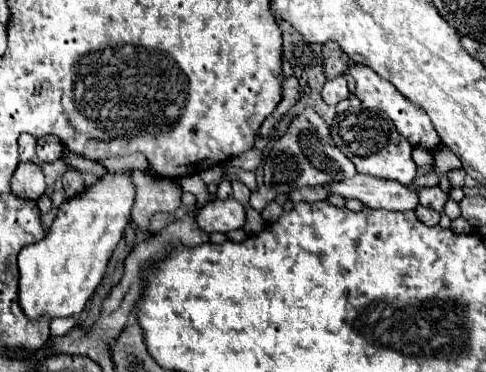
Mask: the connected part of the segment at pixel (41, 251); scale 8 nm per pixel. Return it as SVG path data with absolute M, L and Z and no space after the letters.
M122 169L122 171L108 171L106 175L98 177L98 181L90 187L86 187L82 193L66 199L60 209L58 215L52 223L52 227L48 229L48 235L36 243L36 245L28 245L20 251L18 255L18 267L20 267L20 291L18 291L18 299L20 299L20 307L24 309L24 313L28 317L40 317L40 315L48 315L48 317L76 317L82 313L86 301L92 297L92 293L96 291L96 287L100 285L106 265L118 245L118 241L122 239L124 227L130 221L130 211L132 211L132 203L134 203L134 195L136 195L136 187L132 183L132 169Z

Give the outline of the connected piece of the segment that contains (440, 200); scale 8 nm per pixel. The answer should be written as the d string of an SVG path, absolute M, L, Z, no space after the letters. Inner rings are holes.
M420 187L416 189L420 205L432 207L436 211L442 211L442 205L448 201L448 195L440 187Z

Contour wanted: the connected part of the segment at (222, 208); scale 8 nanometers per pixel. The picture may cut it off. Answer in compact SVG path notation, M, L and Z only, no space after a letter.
M230 197L230 199L214 199L210 203L206 203L204 207L200 207L194 215L196 225L212 235L212 233L228 233L232 229L240 229L244 225L244 209L242 205Z

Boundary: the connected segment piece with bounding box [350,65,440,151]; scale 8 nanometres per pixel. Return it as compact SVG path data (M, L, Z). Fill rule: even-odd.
M354 65L350 69L350 73L356 79L356 97L362 101L362 105L368 107L368 109L380 109L380 111L384 111L392 119L392 123L396 125L398 133L404 135L410 141L412 147L434 151L440 145L438 133L432 127L430 117L426 117L426 111L420 109L420 107L416 107L414 103L410 103L398 89L394 89L392 83L388 83L386 79L382 79L380 75L376 75L370 67L362 67L362 65Z

